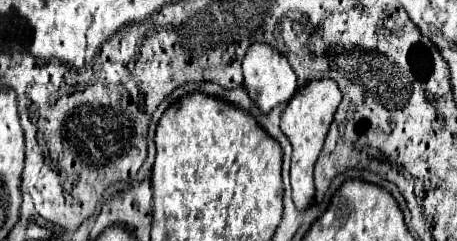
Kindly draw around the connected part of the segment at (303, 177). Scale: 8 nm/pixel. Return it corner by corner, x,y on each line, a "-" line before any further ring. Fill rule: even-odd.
320,79
320,81
310,81
304,89
300,89
286,105
284,113
282,113
282,133
288,137
288,141
292,143
292,169
290,169
290,177
292,177
292,197
294,197
294,205
302,211
306,209
312,199
314,199
314,163
322,151
326,133
330,129
334,111
338,109
342,99
342,93
336,85
336,81
332,79

